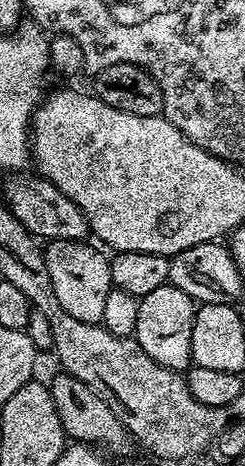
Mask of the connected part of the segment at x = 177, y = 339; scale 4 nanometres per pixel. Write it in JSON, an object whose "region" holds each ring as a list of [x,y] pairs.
{"region":[[[172,284],[156,287],[156,291],[148,291],[138,302],[136,311],[136,331],[134,340],[144,347],[144,351],[160,367],[168,367],[175,371],[185,371],[192,362],[192,323],[196,303],[180,287]]]}

